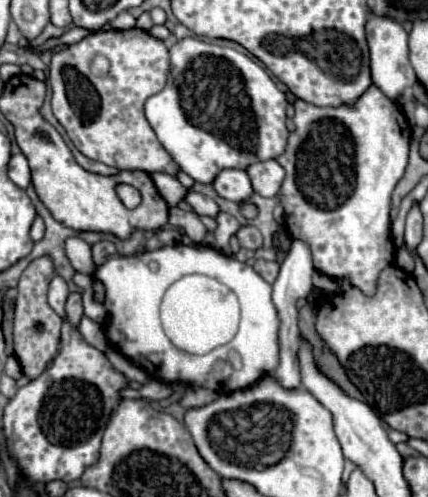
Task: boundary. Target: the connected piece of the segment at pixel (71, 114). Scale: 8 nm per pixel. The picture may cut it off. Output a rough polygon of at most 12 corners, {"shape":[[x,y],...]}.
{"shape":[[140,28],[52,54],[52,112],[86,158],[176,164],[144,116],[168,48]]}

